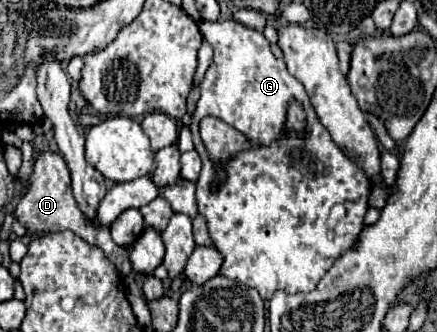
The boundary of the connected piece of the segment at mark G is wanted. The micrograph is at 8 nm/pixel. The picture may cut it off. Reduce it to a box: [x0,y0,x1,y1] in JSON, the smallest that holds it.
[189,21,371,299]

